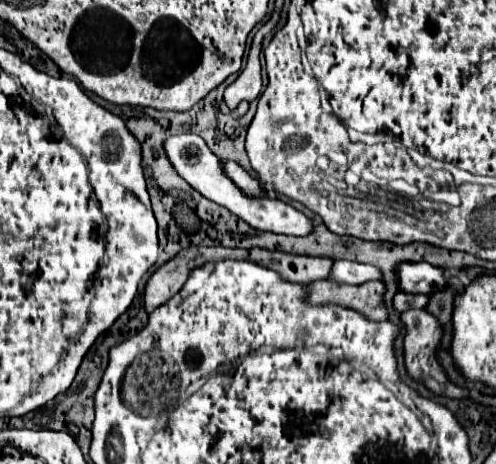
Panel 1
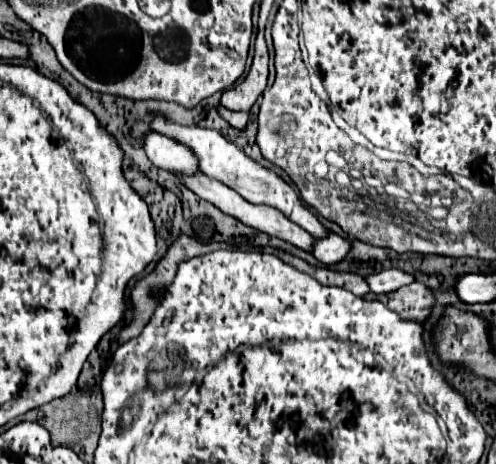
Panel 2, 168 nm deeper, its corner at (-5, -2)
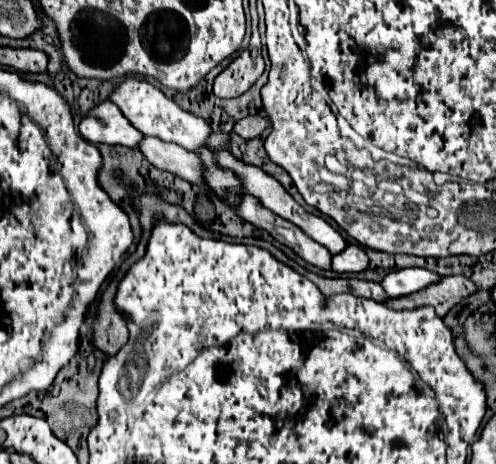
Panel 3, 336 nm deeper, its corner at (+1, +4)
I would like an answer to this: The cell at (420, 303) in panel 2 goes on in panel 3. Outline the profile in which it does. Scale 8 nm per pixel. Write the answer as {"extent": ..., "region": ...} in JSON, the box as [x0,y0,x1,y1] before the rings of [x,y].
{"extent":[386,276,476,318],"region":[[[448,276],[444,280],[440,280],[438,284],[430,284],[426,290],[420,290],[416,294],[410,296],[400,296],[394,300],[388,300],[386,306],[394,308],[394,310],[402,310],[402,308],[418,308],[418,306],[434,306],[436,314],[442,318],[452,306],[456,306],[464,296],[472,294],[476,290],[476,286],[464,278],[464,276]]]}

